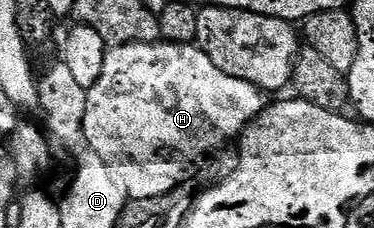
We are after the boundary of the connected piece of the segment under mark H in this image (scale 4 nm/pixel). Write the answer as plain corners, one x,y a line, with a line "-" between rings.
163,41
158,43
127,43
121,47
111,48
102,65
102,77
98,77
95,85
87,88
87,93
84,123
86,138
90,141
91,148
109,167
111,175
128,195
129,200
162,197
174,190
175,187
179,187
181,183
185,182
187,175
184,174
187,173
188,166
195,159
200,159
203,155
208,155
211,151
226,146
231,139
232,142
239,140
245,129
264,112
266,106
265,92
261,91
259,87
255,87
250,81
230,77
230,73
222,73
222,69
218,69
218,65
214,65
214,61
210,61
210,57
199,45

